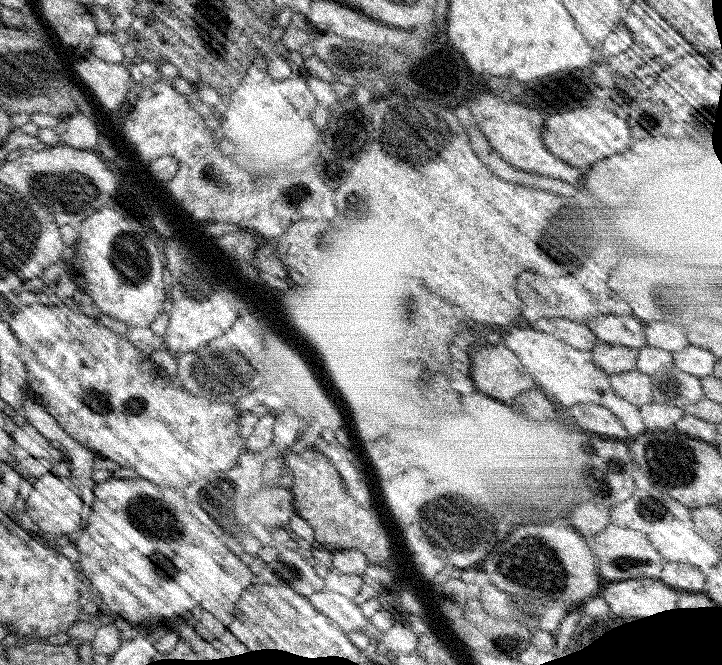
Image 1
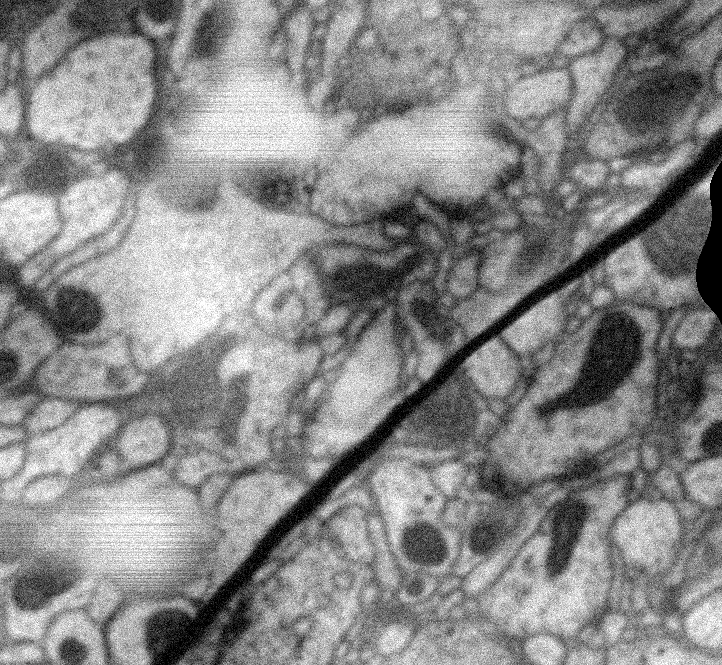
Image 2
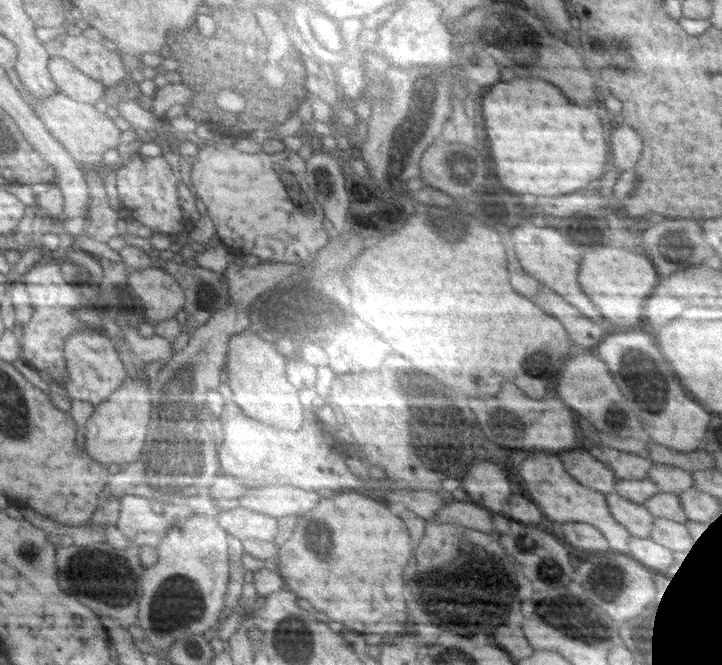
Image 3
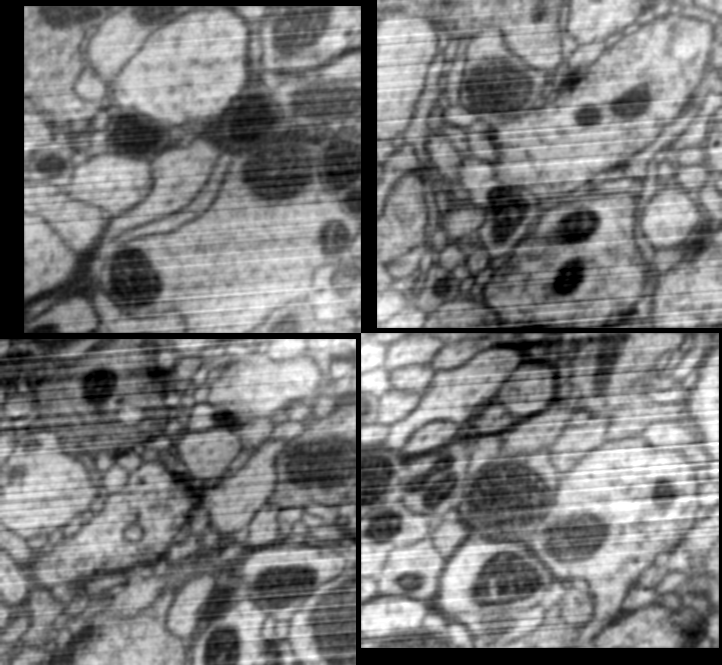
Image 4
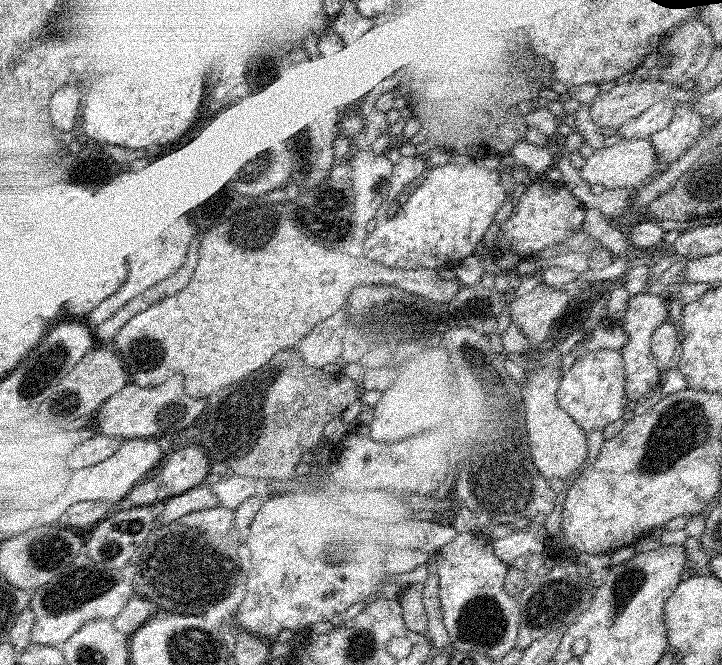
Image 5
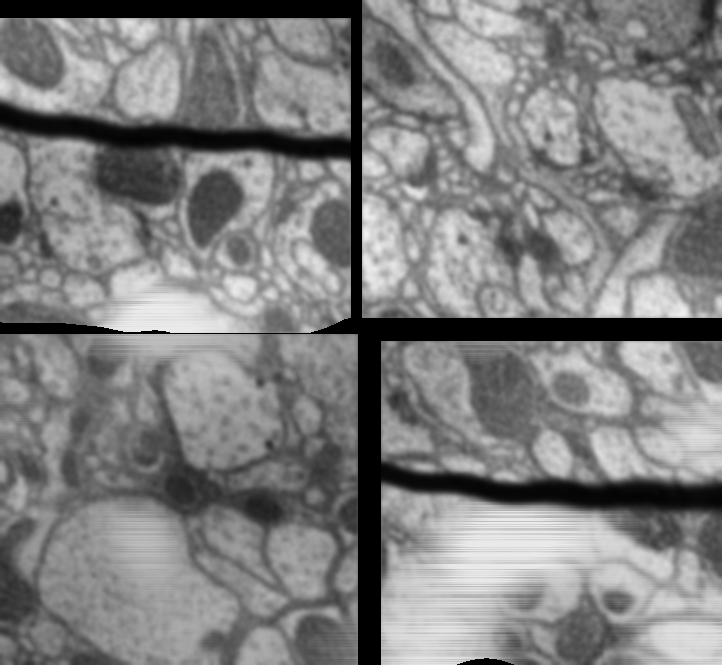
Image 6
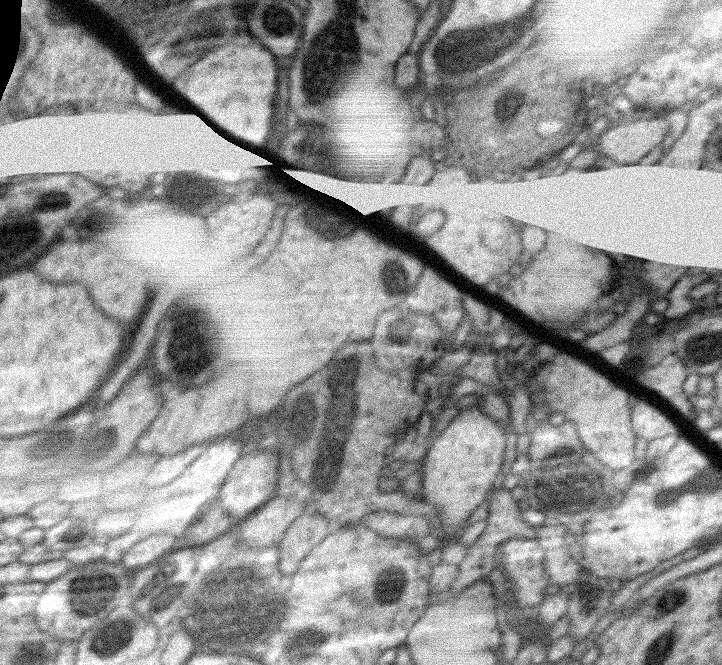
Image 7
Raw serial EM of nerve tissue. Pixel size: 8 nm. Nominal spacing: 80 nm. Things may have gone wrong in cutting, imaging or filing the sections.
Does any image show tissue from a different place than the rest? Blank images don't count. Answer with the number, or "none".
none

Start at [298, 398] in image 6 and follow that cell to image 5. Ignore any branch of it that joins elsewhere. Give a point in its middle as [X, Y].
[64, 104]

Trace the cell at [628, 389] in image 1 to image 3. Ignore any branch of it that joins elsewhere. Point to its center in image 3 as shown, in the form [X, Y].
[632, 517]

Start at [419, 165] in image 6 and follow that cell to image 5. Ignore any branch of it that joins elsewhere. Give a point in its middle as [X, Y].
[698, 243]

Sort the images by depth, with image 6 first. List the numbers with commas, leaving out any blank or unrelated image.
6, 3, 5, 2, 7, 4, 1

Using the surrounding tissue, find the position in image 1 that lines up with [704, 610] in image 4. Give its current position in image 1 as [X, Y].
[371, 568]

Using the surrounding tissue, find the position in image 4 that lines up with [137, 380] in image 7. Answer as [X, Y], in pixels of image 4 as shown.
[84, 292]

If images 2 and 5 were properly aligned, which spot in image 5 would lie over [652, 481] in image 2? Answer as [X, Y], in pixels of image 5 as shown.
[702, 557]

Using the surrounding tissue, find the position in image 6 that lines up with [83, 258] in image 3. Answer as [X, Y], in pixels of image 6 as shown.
[488, 196]

